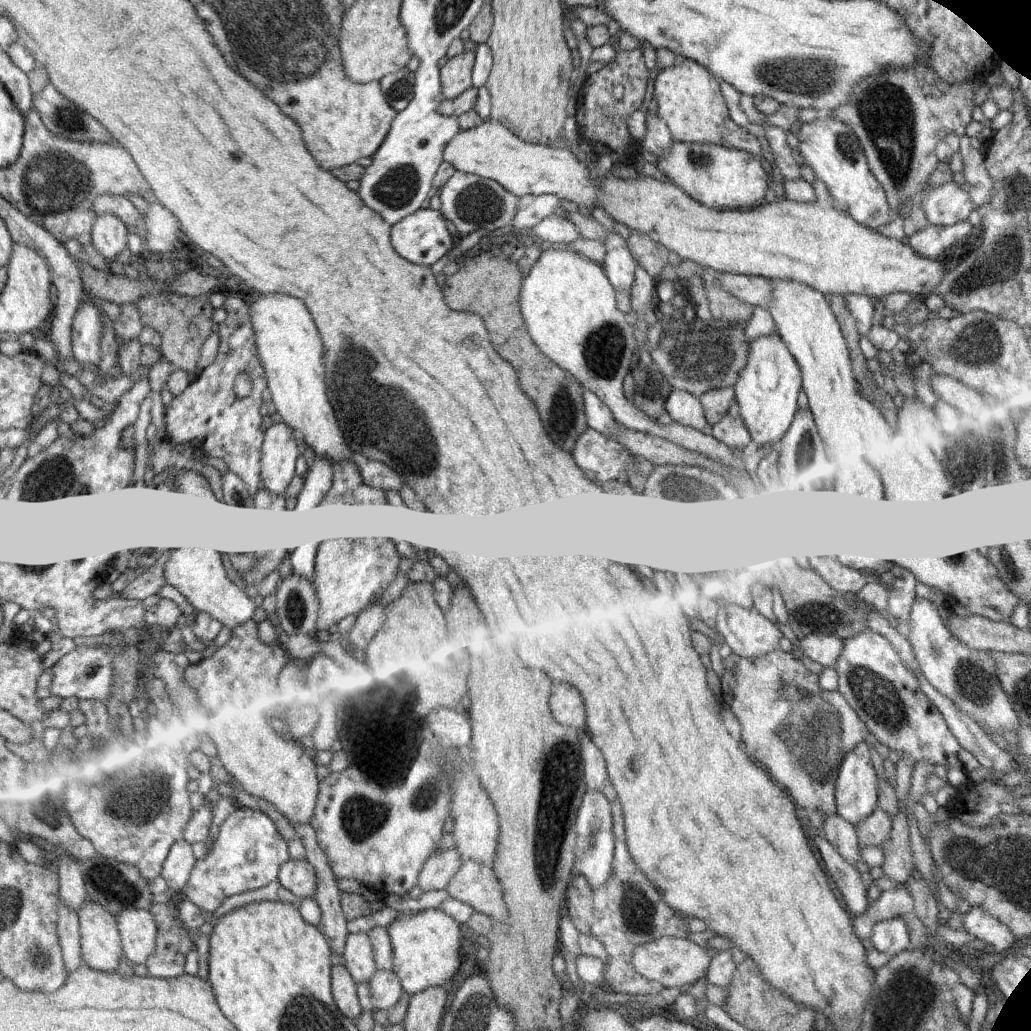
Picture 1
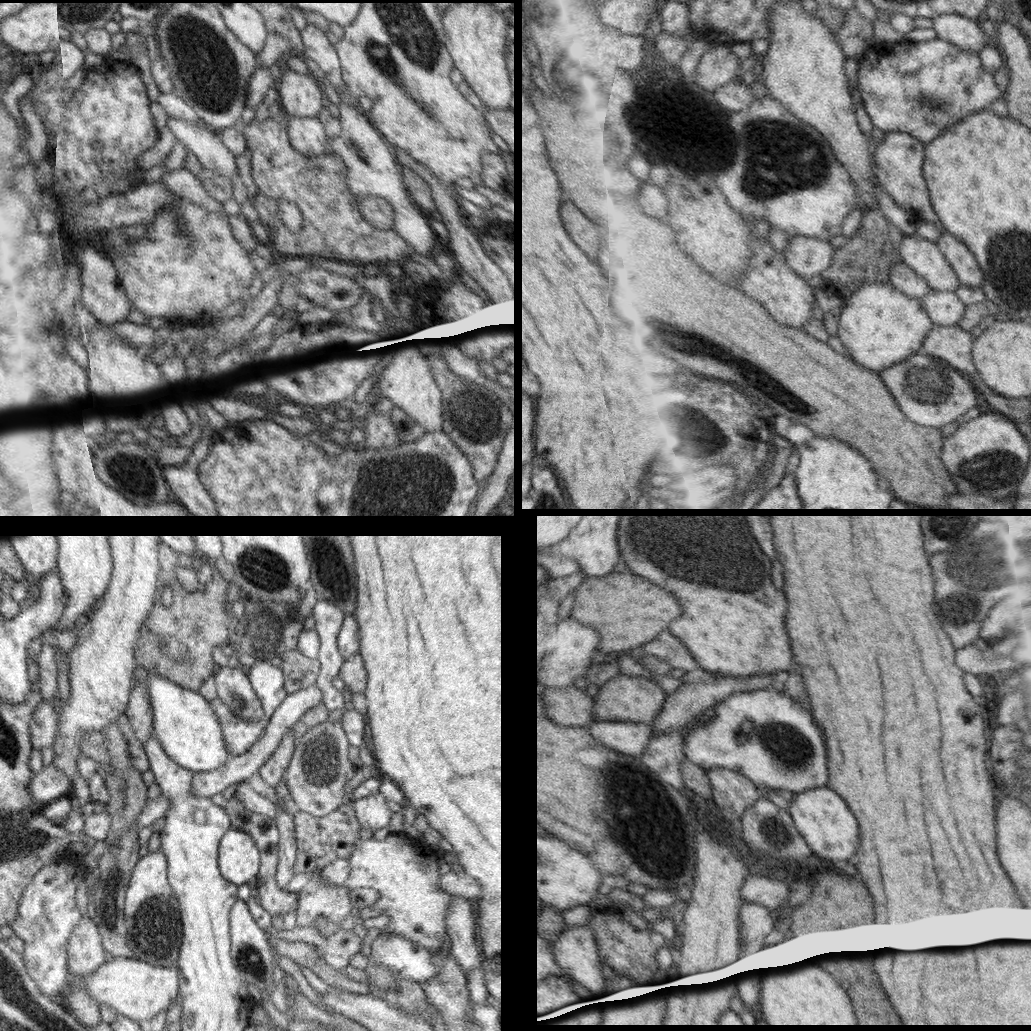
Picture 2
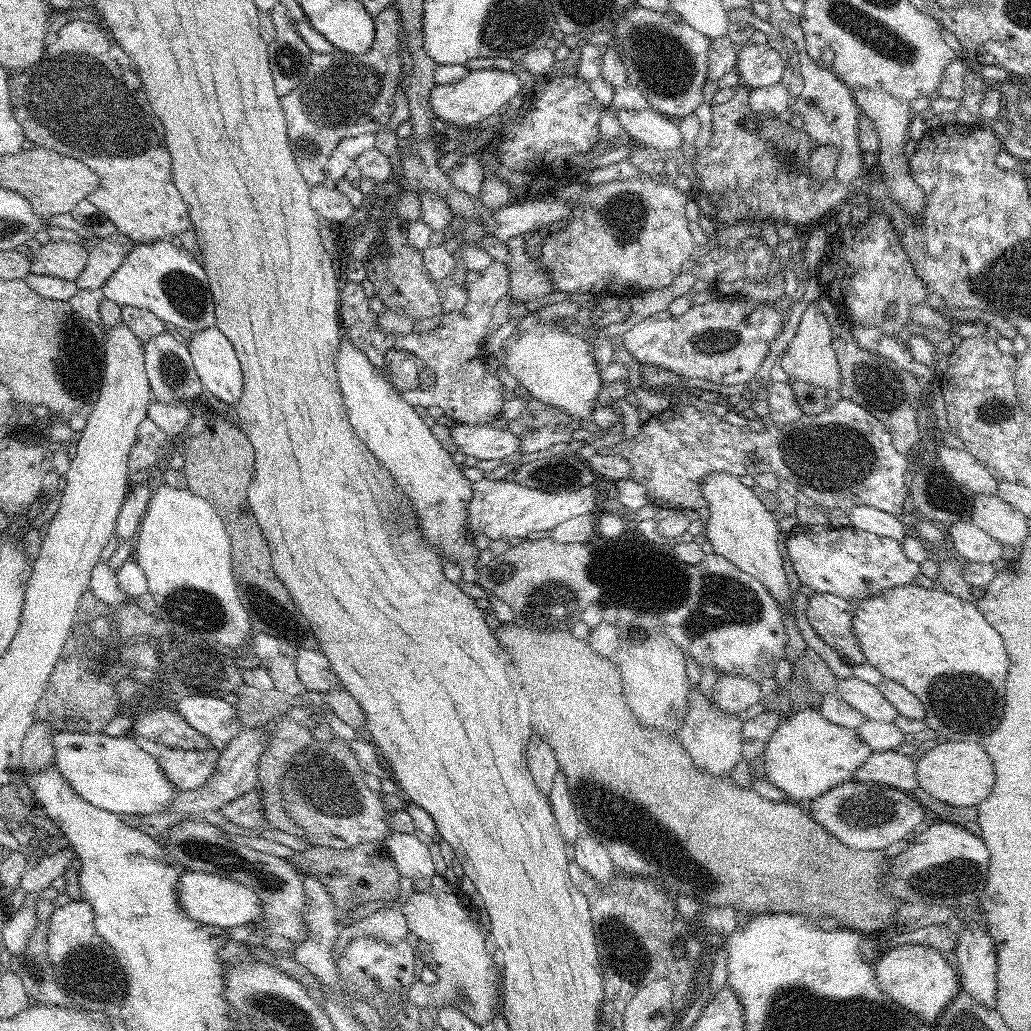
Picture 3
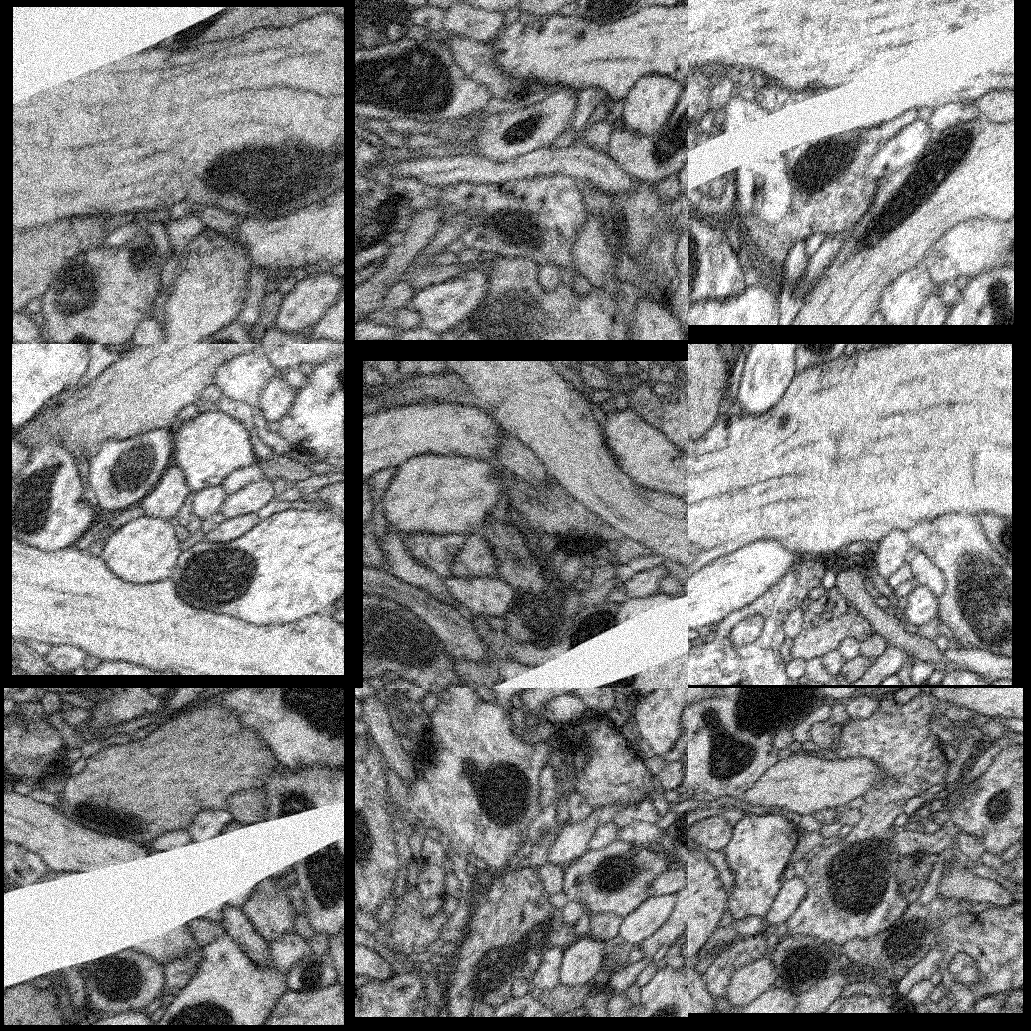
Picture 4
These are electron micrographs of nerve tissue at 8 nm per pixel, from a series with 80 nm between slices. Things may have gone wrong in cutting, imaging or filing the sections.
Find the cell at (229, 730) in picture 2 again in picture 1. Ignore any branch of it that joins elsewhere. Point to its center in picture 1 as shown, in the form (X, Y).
(731, 431)

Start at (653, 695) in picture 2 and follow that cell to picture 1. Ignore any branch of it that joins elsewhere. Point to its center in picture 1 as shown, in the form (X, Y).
(457, 75)

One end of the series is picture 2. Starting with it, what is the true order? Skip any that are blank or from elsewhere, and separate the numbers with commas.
2, 3, 4, 1

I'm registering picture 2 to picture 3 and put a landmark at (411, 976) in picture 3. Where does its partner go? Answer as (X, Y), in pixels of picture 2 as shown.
(348, 925)

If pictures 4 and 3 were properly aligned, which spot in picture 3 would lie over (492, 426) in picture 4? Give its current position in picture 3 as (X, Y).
(22, 764)

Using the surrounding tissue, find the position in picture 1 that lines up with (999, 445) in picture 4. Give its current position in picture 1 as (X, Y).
(123, 73)

